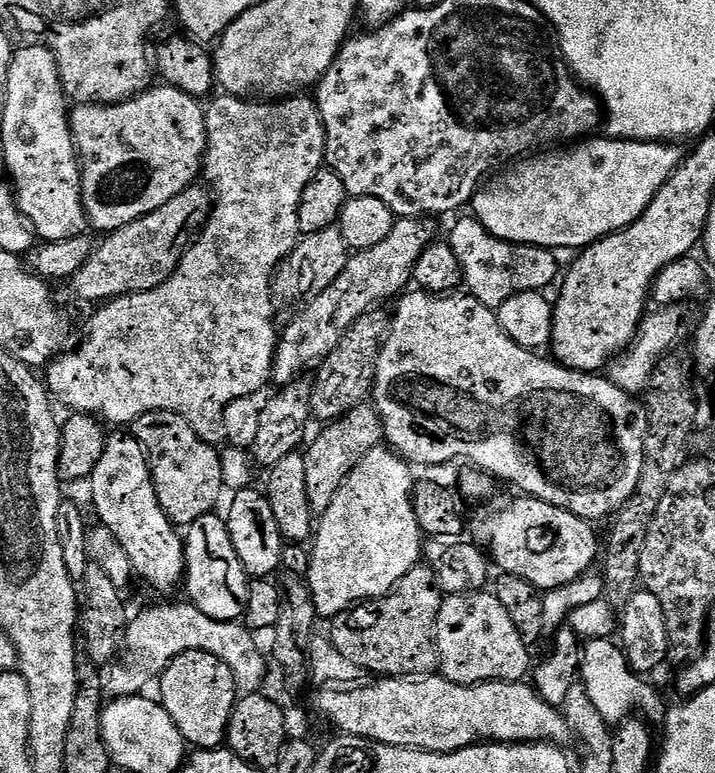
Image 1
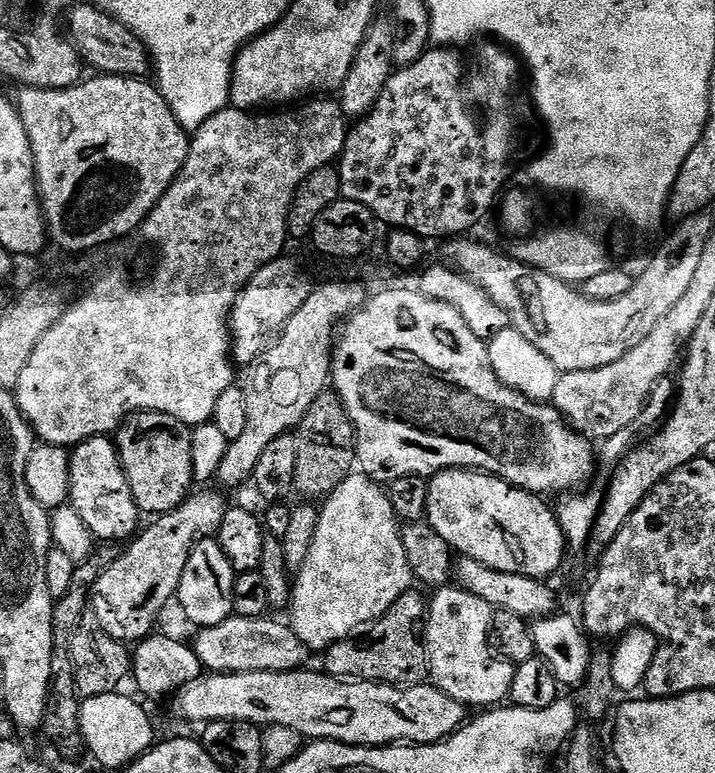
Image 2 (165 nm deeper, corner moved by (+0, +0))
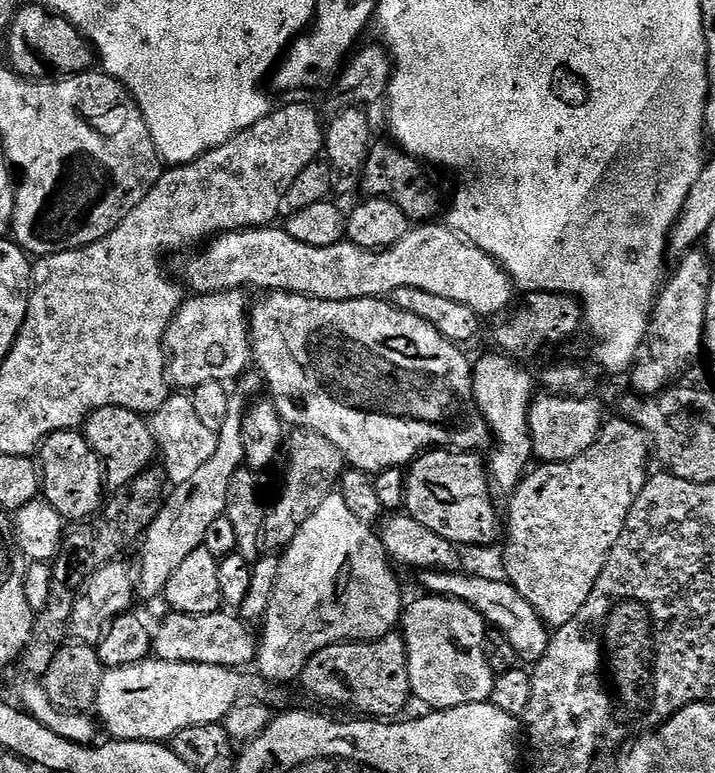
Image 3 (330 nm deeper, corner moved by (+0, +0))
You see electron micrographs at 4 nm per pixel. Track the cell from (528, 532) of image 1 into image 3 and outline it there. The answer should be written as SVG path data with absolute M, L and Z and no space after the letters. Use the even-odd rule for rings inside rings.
M433 449L418 456L406 474L407 515L434 535L462 548L486 546L502 534L502 518L492 502L489 473L483 463L481 466L475 460L471 453Z

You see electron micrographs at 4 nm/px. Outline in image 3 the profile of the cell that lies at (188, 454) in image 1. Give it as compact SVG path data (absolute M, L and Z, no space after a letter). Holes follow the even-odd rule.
M99 408L86 422L86 435L89 446L99 454L104 464L109 489L127 489L133 482L139 481L144 473L153 467L152 459L155 456L157 459L158 456L158 445L156 436L152 433L152 425L139 412L131 412L125 408Z

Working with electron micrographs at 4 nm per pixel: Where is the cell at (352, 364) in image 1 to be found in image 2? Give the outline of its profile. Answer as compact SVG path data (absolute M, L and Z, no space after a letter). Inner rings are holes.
M321 398L315 400L308 413L300 419L300 423L294 432L296 445L298 446L298 459L296 459L294 465L294 488L297 493L300 491L304 495L301 497L304 498L312 498L308 496L327 498L346 477L353 475L354 472L354 465L356 464L356 431L339 399L331 399Z

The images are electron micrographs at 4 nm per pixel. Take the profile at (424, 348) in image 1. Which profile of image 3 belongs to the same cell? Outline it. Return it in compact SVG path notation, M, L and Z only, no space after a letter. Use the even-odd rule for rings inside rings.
M273 291L265 295L264 302L251 313L250 329L252 355L259 375L266 381L266 388L272 391L271 403L284 419L285 425L297 424L297 429L305 432L318 432L326 437L338 450L342 450L345 461L353 469L367 474L387 472L389 468L403 469L411 465L421 454L433 449L451 449L458 452L476 454L479 448L493 443L494 437L488 420L480 412L476 401L474 382L472 381L473 361L464 357L465 349L459 344L446 339L430 322L414 314L404 312L395 303L384 298L375 300L319 300L313 296L299 296L296 292Z

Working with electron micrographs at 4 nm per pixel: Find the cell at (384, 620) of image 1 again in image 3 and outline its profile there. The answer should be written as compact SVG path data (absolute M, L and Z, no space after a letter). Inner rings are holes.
M389 634L367 642L345 642L317 648L306 662L299 683L312 696L345 704L368 718L396 718L413 699L408 647L403 635Z

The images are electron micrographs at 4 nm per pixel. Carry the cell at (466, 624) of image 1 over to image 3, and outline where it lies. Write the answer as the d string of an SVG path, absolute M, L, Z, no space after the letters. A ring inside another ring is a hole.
M424 594L421 600L407 605L402 616L402 635L408 647L412 695L425 704L425 709L439 710L491 701L497 677L492 676L488 652L484 649L488 632L489 625L481 612L449 596Z

